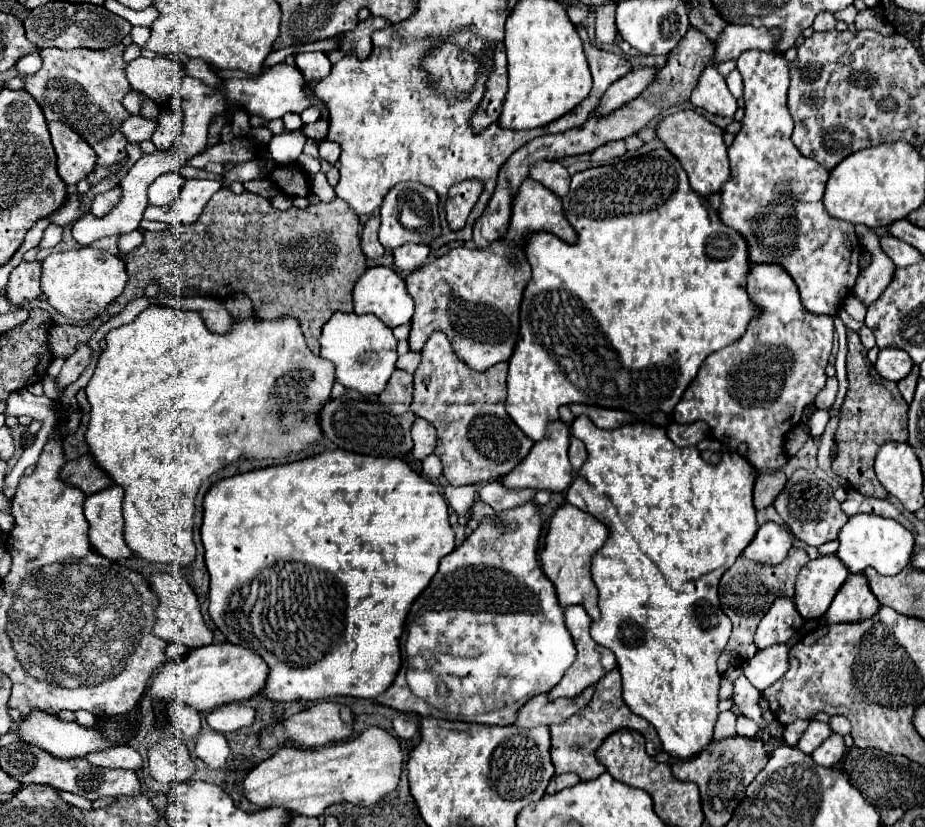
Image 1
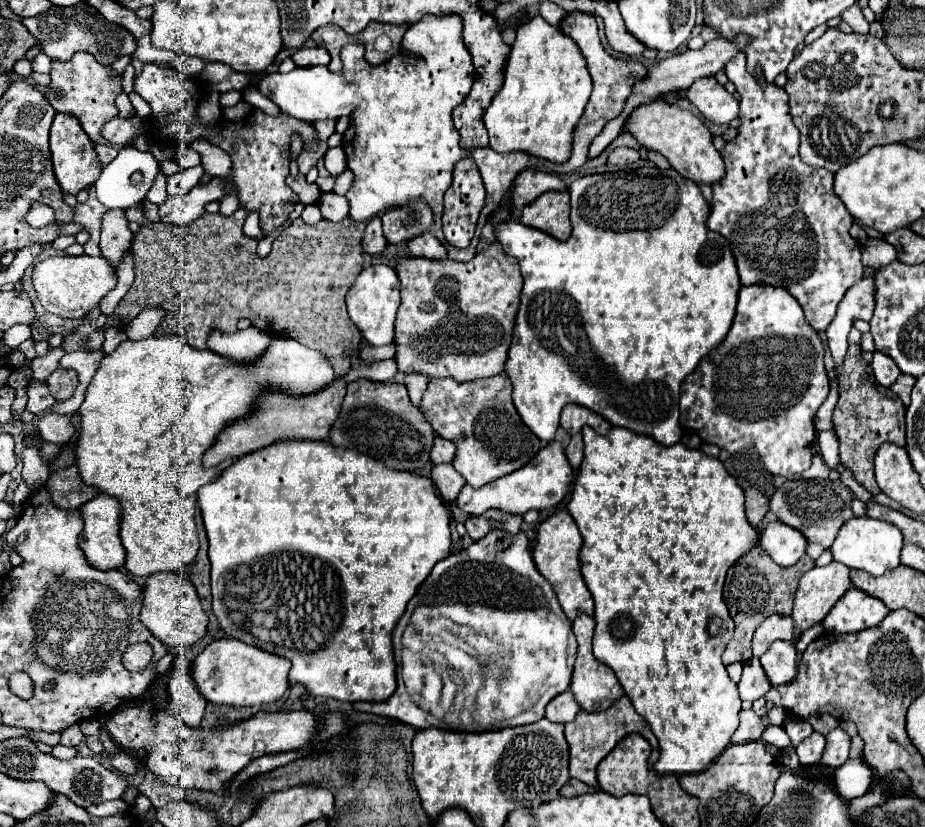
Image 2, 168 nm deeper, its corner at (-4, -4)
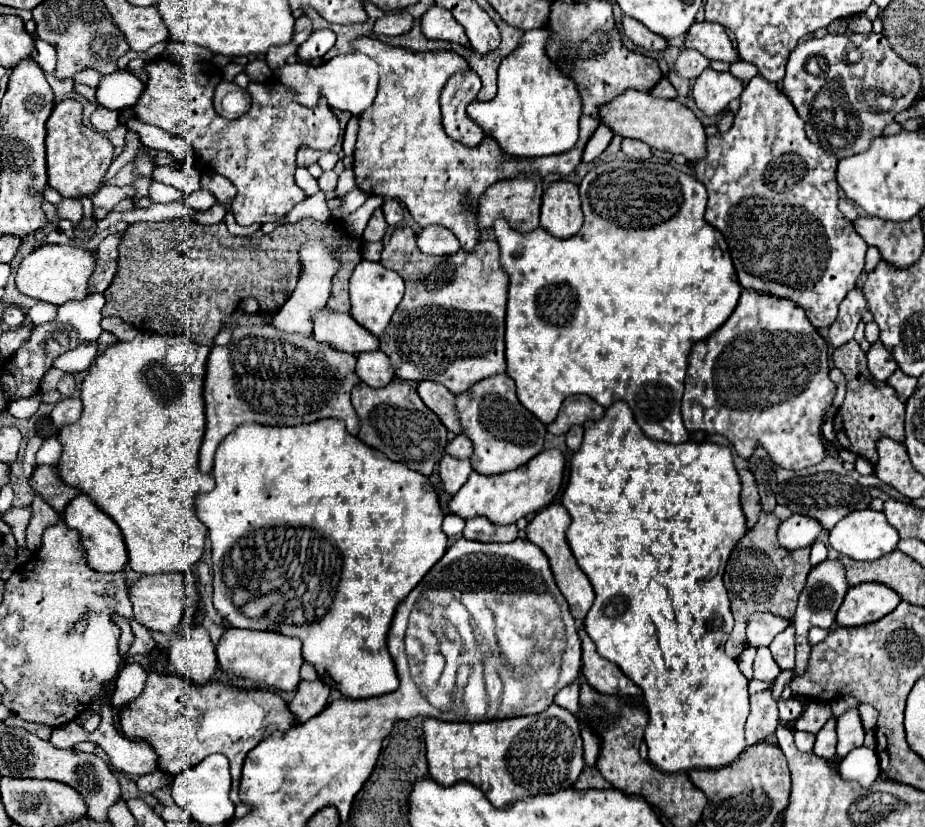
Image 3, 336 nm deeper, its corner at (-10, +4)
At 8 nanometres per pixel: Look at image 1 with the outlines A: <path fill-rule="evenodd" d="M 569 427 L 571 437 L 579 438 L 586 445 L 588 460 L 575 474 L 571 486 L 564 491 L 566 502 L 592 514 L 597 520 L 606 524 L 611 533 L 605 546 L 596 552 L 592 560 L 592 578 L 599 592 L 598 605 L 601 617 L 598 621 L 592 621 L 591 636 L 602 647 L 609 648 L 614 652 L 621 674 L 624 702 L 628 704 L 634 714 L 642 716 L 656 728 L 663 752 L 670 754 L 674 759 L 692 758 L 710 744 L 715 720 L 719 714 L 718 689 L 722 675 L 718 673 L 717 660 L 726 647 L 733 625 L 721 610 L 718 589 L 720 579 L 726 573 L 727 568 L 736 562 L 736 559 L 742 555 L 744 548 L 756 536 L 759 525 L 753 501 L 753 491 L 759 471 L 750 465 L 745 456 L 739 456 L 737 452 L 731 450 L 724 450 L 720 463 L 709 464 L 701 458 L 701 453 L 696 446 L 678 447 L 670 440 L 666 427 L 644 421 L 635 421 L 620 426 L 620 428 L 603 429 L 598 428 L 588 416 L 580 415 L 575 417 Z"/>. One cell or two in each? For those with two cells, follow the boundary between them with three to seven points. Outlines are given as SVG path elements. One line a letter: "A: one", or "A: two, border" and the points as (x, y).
A: one

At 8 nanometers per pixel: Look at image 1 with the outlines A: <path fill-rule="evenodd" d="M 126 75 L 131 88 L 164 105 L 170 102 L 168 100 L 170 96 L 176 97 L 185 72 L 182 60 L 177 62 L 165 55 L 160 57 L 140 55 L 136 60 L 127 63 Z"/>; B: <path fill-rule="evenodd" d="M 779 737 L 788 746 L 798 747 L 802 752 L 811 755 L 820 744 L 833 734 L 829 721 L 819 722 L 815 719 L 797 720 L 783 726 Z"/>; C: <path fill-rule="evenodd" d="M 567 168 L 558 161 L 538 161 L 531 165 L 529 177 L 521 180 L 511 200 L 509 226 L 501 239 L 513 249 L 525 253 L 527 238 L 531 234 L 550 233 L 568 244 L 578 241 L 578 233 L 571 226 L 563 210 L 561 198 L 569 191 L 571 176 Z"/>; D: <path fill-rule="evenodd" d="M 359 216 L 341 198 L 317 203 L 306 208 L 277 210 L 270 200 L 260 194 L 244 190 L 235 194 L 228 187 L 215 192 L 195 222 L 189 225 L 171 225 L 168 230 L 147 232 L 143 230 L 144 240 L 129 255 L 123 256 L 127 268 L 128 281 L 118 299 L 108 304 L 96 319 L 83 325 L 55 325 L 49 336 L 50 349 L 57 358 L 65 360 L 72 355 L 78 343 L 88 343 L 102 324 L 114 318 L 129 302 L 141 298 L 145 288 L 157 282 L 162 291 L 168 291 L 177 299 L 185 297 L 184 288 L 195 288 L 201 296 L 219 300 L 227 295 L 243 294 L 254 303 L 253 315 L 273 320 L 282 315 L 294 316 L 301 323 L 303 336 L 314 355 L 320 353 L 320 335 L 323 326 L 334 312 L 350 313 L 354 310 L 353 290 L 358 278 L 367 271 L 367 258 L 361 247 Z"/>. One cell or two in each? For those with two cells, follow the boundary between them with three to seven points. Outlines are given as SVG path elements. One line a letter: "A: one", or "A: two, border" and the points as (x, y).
A: one
B: two, border (809, 721), (806, 729), (797, 741), (797, 746)
C: two, border (528, 177), (532, 177), (560, 198)
D: one

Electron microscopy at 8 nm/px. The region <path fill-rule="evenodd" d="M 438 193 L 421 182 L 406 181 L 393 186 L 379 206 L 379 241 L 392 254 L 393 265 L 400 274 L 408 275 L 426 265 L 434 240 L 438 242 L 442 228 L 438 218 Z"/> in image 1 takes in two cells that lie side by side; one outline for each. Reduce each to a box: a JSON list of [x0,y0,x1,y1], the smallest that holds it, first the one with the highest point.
[[379,181,442,252],[391,243,431,275]]

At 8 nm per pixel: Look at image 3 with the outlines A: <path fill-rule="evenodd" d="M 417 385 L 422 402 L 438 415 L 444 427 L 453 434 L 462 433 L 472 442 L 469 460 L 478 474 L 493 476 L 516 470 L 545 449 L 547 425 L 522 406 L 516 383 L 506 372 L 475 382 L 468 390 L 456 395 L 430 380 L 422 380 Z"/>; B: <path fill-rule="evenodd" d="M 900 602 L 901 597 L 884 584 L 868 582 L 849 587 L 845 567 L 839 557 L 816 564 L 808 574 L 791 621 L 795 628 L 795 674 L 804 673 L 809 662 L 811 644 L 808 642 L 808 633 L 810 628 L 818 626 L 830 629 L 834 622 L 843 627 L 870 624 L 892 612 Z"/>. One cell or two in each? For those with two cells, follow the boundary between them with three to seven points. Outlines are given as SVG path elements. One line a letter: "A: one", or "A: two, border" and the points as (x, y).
A: two, border (454, 395), (452, 401), (461, 432)
B: two, border (849, 587), (837, 610), (835, 621)

